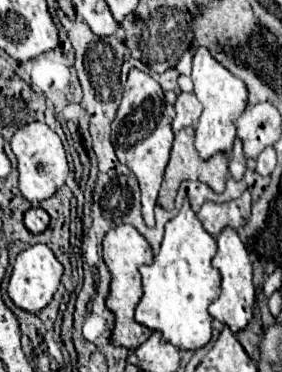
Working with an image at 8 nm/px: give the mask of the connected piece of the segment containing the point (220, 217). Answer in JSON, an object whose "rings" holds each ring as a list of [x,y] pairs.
{"rings":[[[242,193],[238,199],[226,201],[226,203],[204,203],[200,207],[200,211],[196,213],[198,219],[202,221],[204,229],[212,235],[218,237],[222,229],[232,227],[232,229],[240,229],[248,223],[250,219],[250,193]]]}

